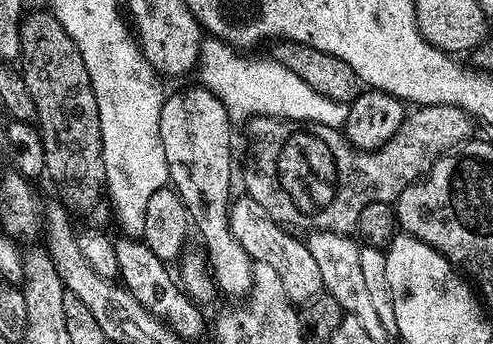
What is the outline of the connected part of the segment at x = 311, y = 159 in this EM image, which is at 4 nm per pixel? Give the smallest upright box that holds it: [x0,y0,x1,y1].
[243,105,472,234]

